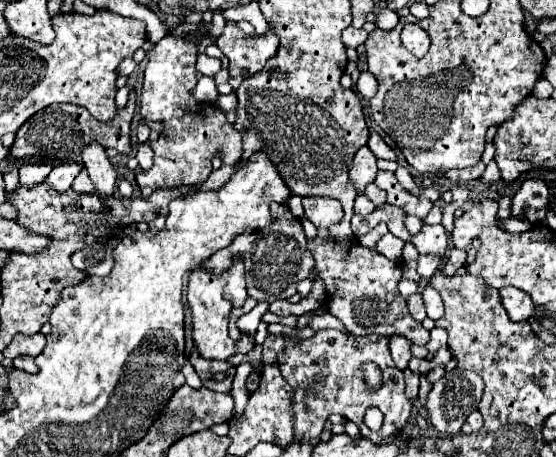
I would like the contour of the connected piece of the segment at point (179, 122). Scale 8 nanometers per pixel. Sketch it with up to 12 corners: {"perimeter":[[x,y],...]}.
{"perimeter":[[164,36],[144,70],[140,112],[164,122],[142,198],[202,184],[212,154],[242,156],[216,104],[190,98],[196,46]]}

